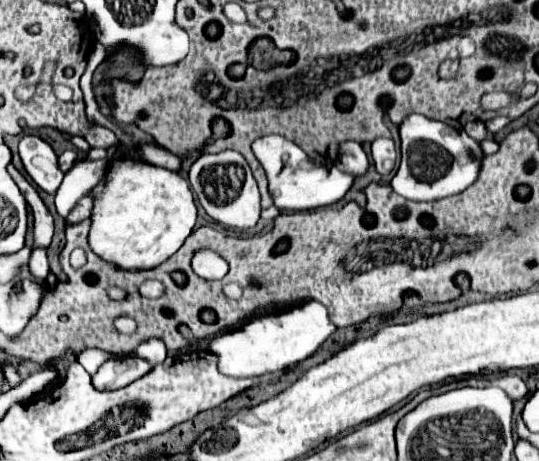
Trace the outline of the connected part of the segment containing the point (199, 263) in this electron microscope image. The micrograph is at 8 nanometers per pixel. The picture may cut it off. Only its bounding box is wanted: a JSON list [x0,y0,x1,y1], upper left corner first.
[192,249,228,279]

